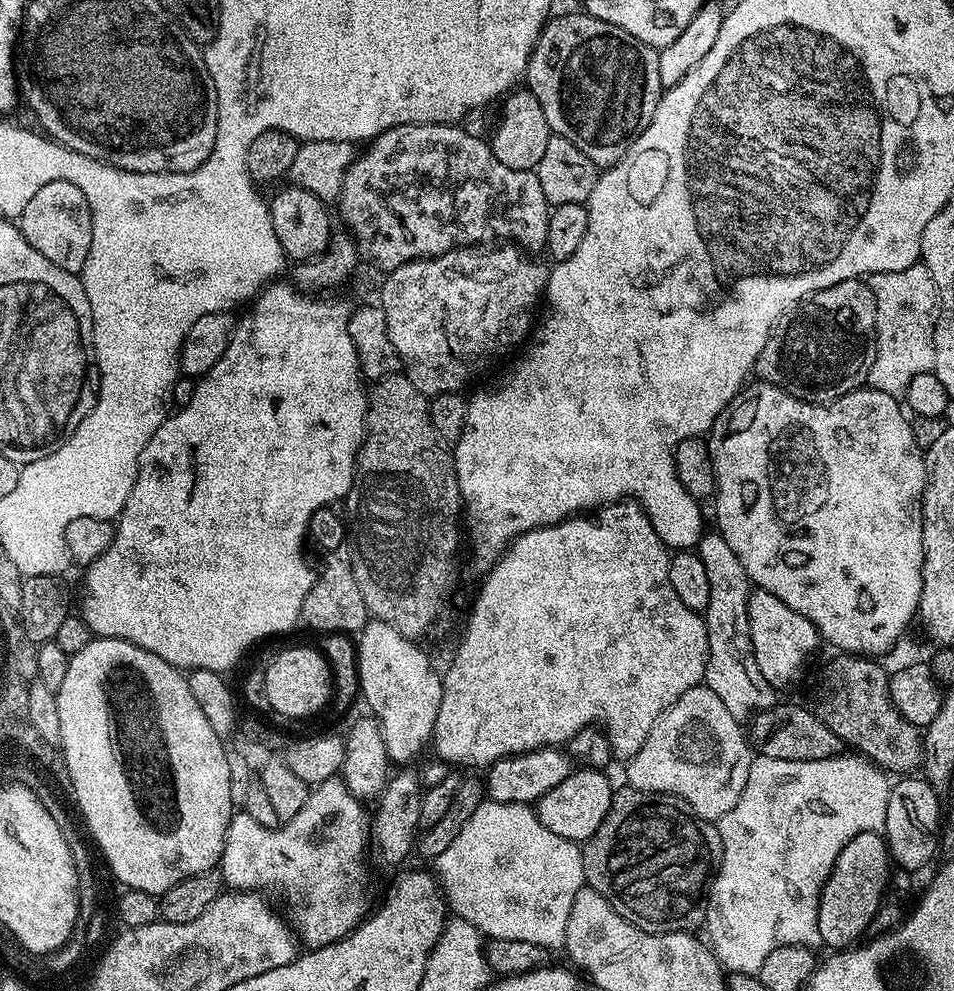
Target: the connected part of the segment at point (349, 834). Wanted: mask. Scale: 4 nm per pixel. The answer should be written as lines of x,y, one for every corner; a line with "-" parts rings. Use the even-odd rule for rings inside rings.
333,778
315,785
306,798
306,806
294,814
294,818
283,821
279,826
267,828
256,824
254,818
240,822
238,842
224,842
222,875
229,889
254,892
273,888
284,895
288,903
287,915
299,943
309,949
321,948
338,942
350,935
361,920
369,915
368,886
364,882
364,872
360,859
364,847
370,844
370,812
355,796
348,793
343,779

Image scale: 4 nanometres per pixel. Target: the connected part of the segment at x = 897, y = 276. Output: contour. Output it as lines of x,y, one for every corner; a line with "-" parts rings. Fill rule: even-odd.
922,262
906,266
904,270
874,272
866,283
872,287
876,299
876,357
868,371
867,383
882,394
900,398
918,374
933,371
936,366
936,318
938,297
936,283
930,270

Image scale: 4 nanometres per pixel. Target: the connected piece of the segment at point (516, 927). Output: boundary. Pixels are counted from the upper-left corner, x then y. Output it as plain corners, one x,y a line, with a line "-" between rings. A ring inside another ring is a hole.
490,799
480,802
449,849
436,856
434,868
441,878
447,907
457,919
470,922
485,938
534,942
534,946
549,950
563,949
574,898
586,884
577,841
558,838
554,830
546,830
527,803
503,804

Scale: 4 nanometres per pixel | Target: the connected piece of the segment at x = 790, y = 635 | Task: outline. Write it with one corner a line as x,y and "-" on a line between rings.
761,588
748,593
748,622
754,662
758,662
762,678
766,678
774,690
791,689
792,677
800,675
801,664
805,663
813,648
822,644
820,633
808,618
798,614
798,610
790,610
782,598
774,598
774,594

